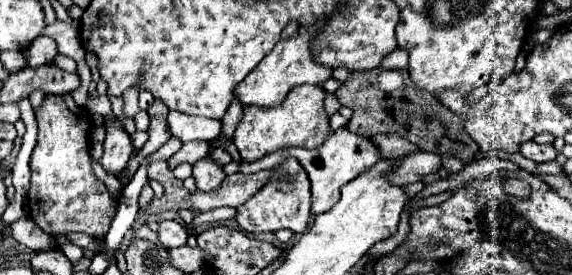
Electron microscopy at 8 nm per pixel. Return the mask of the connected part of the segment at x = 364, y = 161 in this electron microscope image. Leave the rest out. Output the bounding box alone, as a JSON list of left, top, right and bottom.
[237,128,381,214]

